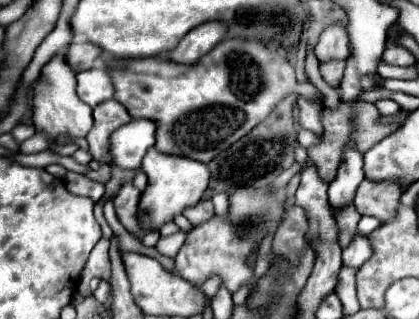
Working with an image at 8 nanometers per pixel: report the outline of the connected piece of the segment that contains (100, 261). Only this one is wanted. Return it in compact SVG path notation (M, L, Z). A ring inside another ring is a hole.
M101 239L91 251L85 267L79 277L78 292L84 293L90 288L90 281L94 277L101 277L109 281L111 265L109 265L109 241Z

